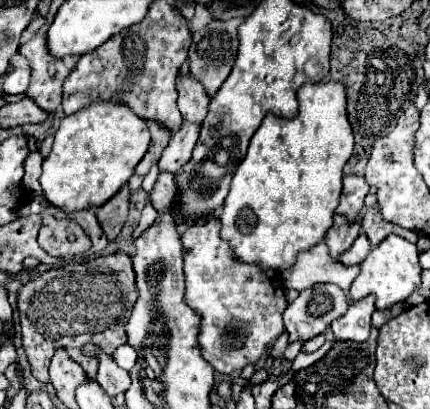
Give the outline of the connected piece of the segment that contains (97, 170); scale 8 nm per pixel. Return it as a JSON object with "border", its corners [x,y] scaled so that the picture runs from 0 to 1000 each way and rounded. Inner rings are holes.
{"border":[[[219,247],[205,262],[149,286],[135,320],[126,325],[121,369],[112,389],[98,399],[93,452],[102,482],[153,521],[205,511],[214,501],[242,501],[312,428],[312,408],[335,384],[344,359],[349,359],[344,306],[330,286],[312,281],[298,267],[298,257],[288,257],[284,247]]]}

